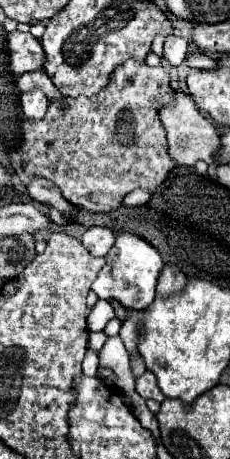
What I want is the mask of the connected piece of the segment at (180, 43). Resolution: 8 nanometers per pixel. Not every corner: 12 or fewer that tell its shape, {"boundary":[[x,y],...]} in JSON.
{"boundary":[[168,35],[164,59],[178,67],[188,55],[188,41]]}

